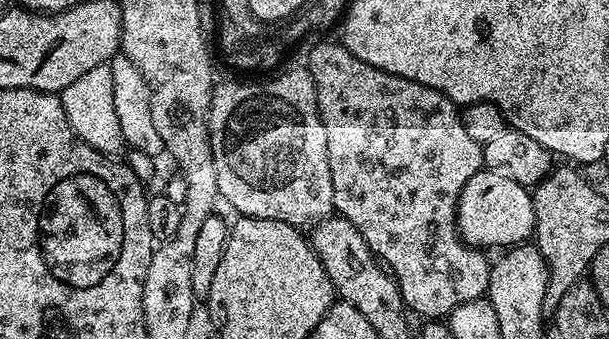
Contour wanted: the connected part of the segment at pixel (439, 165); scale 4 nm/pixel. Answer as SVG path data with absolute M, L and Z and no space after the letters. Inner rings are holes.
M341 41L315 44L309 51L307 69L315 81L317 108L321 114L323 125L327 129L327 149L329 150L333 205L336 214L340 218L351 221L351 225L355 225L355 229L359 229L359 233L363 233L363 241L367 241L373 254L395 276L406 308L414 316L416 316L415 314L422 315L420 317L422 320L437 321L442 317L448 317L459 305L482 298L489 289L491 259L485 256L488 254L484 250L472 247L461 238L461 231L457 228L457 202L463 193L463 185L467 185L467 181L471 181L471 177L475 177L475 173L482 170L483 147L467 134L467 129L463 129L458 104L450 101L441 91L417 83L414 79L404 79L398 75L387 73L383 69L375 69L375 65L367 65L367 61L359 61L359 57L352 55Z

